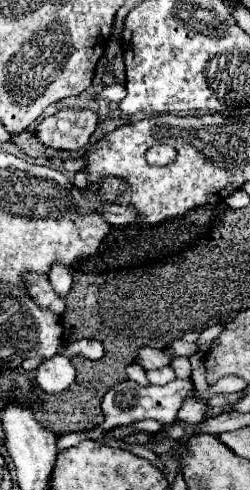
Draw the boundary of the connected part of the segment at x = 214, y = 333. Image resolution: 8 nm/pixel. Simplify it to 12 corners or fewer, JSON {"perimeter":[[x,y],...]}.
{"perimeter":[[227,322],[209,326],[197,342],[199,354],[207,342],[215,340],[225,330]]}

